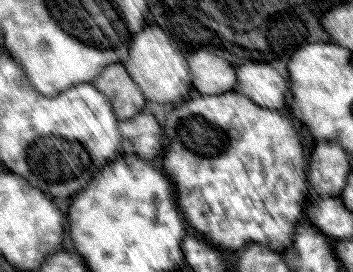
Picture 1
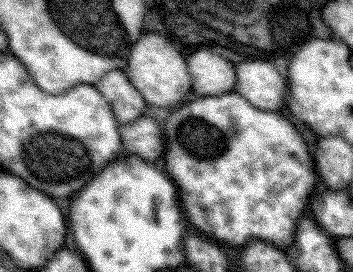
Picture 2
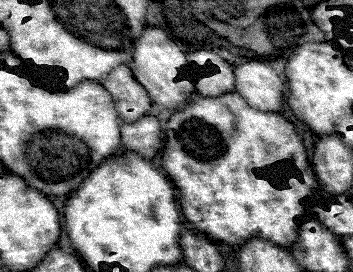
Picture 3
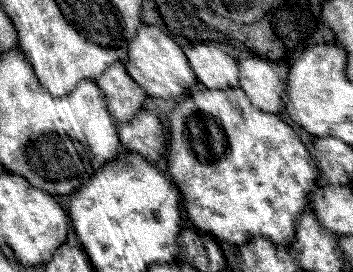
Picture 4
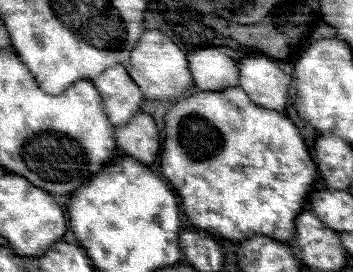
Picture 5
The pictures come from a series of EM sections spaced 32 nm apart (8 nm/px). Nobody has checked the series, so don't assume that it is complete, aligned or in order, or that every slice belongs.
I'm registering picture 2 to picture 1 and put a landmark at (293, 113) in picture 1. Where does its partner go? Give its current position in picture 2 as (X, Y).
(293, 114)

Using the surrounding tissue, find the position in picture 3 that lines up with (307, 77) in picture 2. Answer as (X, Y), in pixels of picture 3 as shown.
(304, 75)

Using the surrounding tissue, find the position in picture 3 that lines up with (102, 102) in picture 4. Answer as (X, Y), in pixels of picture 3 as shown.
(107, 103)

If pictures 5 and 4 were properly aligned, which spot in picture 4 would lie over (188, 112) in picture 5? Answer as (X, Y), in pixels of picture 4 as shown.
(194, 111)

